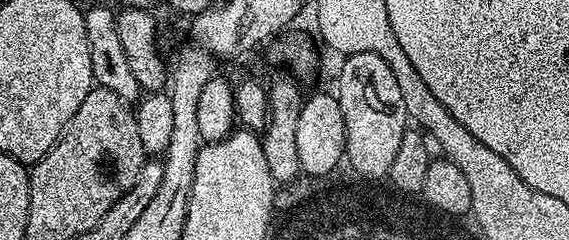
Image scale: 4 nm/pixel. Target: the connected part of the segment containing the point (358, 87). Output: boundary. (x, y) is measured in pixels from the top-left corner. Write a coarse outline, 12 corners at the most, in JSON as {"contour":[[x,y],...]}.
{"contour":[[350,54],[337,78],[345,158],[384,179],[409,113],[391,64]]}

